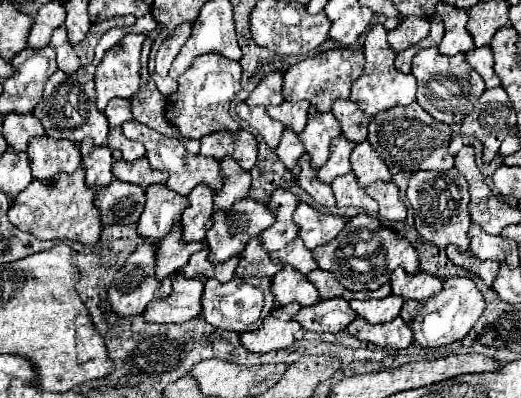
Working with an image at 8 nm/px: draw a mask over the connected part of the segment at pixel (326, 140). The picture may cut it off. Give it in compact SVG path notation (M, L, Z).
M309 109L309 121L299 139L305 143L305 151L311 155L313 167L321 167L329 159L329 143L341 133L341 125L333 113L319 113Z

